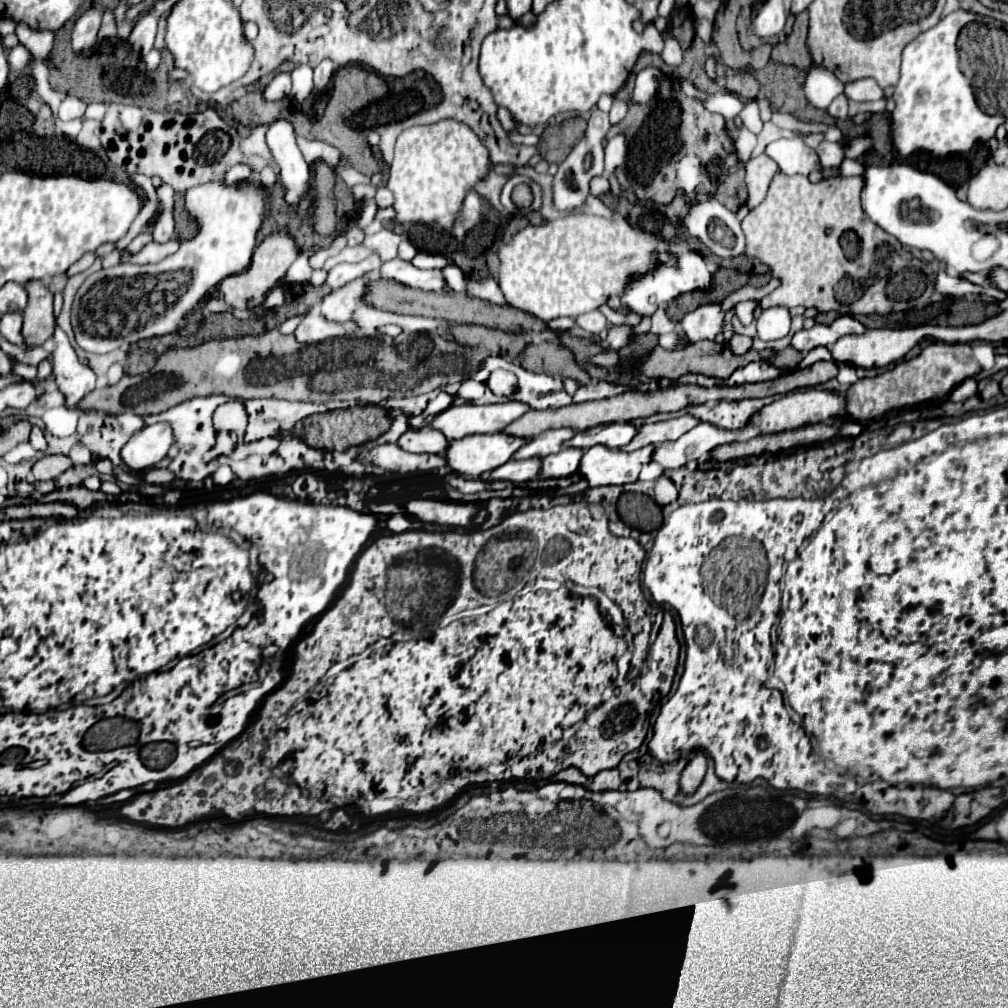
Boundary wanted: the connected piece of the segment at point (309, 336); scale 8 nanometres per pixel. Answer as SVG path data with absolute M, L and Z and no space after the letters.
M307 312L305 318L301 320L301 324L295 330L295 338L301 344L315 344L315 342L323 342L325 338L339 336L339 334L343 334L347 330L353 330L353 328L355 328L353 322L333 324L333 322L327 322L321 314Z

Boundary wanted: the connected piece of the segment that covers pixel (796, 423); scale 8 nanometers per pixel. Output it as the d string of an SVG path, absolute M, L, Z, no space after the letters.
M807 390L807 392L791 392L783 396L781 400L765 406L761 412L757 412L751 418L751 426L757 426L761 432L773 434L773 432L783 432L783 430L795 430L805 424L815 424L815 422L825 422L829 418L835 418L843 412L845 408L845 398L837 392L831 390Z

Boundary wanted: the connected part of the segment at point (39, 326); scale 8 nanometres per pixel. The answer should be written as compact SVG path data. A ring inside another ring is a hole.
M29 280L25 290L27 308L23 310L23 338L27 346L41 346L55 330L53 294L43 280Z

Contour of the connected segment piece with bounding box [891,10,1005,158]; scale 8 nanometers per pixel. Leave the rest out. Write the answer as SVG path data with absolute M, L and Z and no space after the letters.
M957 10L939 20L937 26L921 32L903 50L901 78L895 86L895 110L891 116L891 138L897 152L907 158L915 150L927 150L935 156L969 152L973 144L987 142L1005 120L981 112L971 82L961 74L957 62L957 36L961 28L979 16Z

